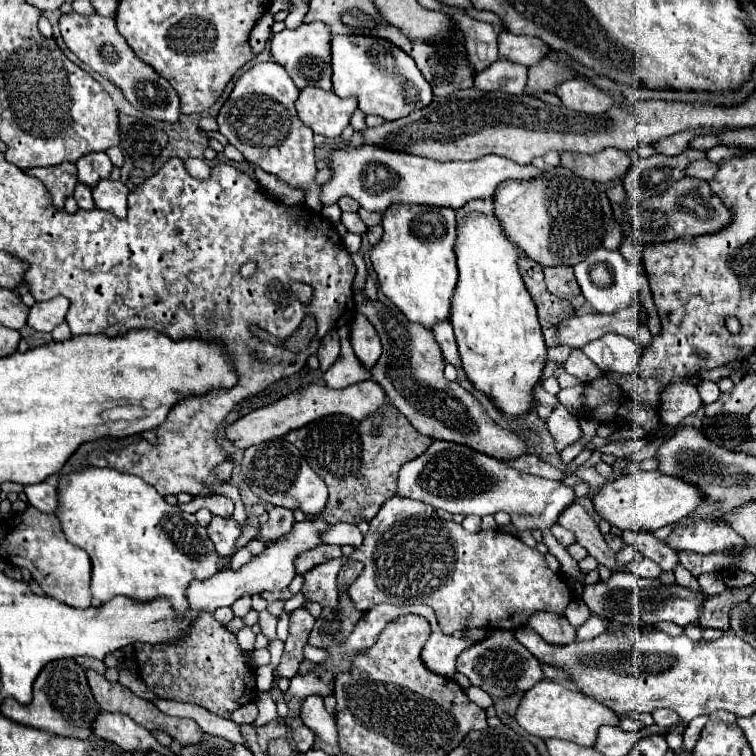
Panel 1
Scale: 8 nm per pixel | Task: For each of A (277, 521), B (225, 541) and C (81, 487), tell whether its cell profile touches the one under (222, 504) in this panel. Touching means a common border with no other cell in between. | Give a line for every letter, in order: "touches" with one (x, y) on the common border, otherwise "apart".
A: apart
B: touches (221, 516)
C: touches (184, 510)

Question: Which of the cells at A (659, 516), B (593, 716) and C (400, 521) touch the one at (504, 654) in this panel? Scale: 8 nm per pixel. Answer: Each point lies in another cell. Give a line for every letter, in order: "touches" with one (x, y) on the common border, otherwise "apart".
A: apart
B: touches (532, 686)
C: touches (502, 629)

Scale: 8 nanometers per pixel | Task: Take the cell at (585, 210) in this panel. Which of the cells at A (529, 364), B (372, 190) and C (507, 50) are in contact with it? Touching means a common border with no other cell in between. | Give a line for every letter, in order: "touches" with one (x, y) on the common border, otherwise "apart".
A: touches (507, 236)
B: touches (516, 181)
C: apart

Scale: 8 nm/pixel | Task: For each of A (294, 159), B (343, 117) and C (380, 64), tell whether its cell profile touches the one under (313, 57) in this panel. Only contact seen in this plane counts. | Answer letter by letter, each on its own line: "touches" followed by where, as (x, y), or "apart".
A: touches (288, 74)
B: touches (316, 86)
C: touches (330, 61)

